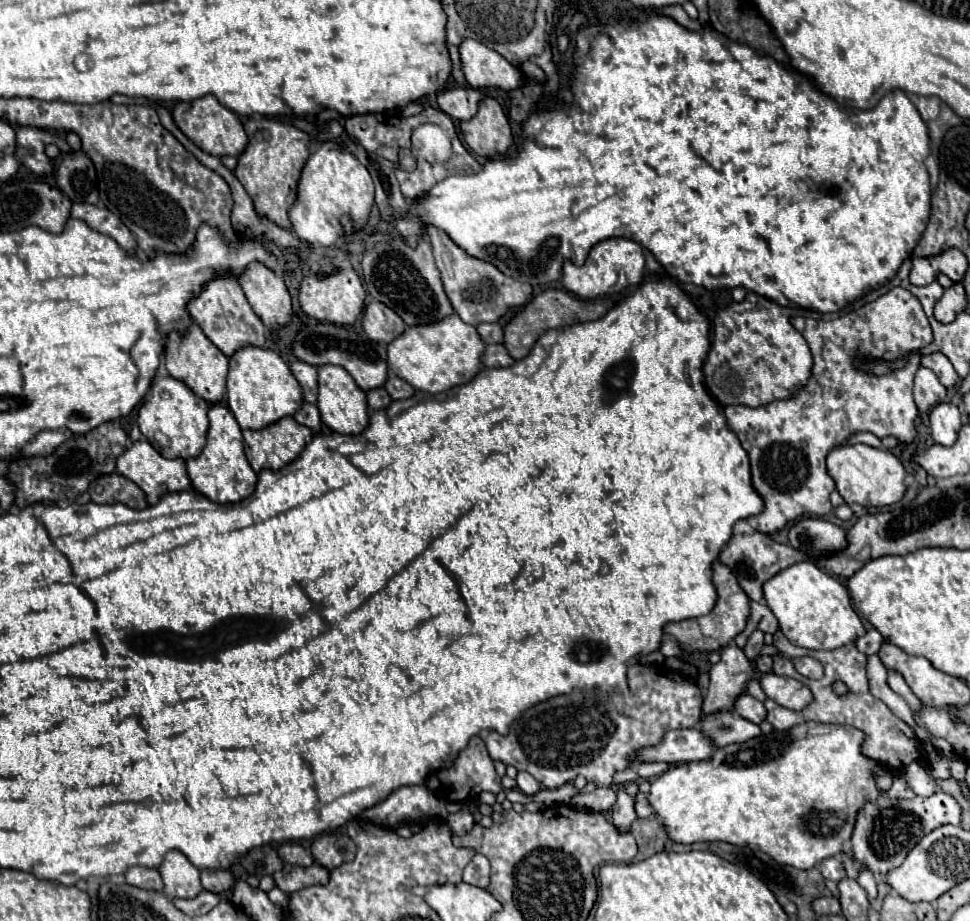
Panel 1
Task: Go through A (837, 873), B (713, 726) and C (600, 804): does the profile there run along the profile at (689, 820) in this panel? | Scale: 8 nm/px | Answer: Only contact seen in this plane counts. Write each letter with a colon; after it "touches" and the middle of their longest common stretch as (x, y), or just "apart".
A: touches (828, 857)
B: touches (739, 742)
C: apart

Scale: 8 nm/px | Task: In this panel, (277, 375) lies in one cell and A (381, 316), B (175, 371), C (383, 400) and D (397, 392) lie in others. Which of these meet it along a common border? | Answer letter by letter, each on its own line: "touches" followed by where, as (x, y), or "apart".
A: apart
B: touches (226, 379)
C: apart
D: apart

